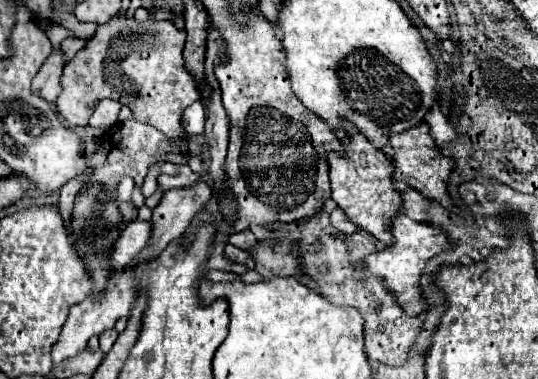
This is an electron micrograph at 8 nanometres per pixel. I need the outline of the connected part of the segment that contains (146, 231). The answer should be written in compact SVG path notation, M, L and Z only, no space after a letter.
M131 221L121 237L115 243L115 251L113 251L113 267L115 271L121 267L127 267L151 241L151 231L153 231L153 223L151 221Z

